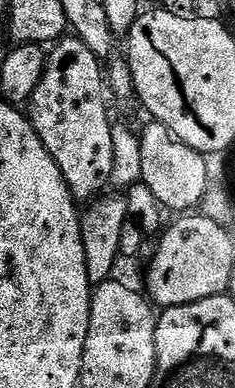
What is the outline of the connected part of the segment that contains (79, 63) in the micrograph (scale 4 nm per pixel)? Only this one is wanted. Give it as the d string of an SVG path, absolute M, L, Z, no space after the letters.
M66 34L48 49L45 58L43 78L35 86L33 95L27 101L27 115L33 128L39 134L43 146L55 158L59 170L69 187L69 193L78 202L89 202L110 187L115 166L114 121L109 120L107 97L107 76L103 71L102 57L97 56L75 34Z

